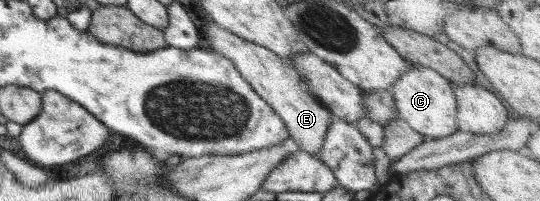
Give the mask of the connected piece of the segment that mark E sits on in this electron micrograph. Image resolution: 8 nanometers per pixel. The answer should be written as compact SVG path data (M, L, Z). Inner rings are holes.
M214 21L204 28L207 28L207 38L211 40L214 52L231 60L241 77L249 83L251 89L265 100L283 120L288 135L296 144L296 149L311 155L321 153L325 135L331 125L331 114L323 106L323 103L309 91L307 84L303 82L292 64L288 60L281 59L271 50L221 28Z

